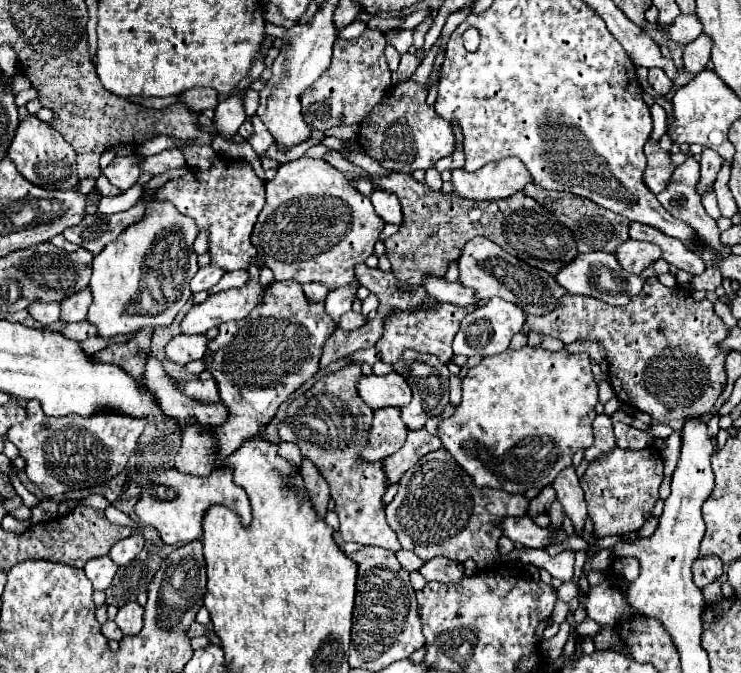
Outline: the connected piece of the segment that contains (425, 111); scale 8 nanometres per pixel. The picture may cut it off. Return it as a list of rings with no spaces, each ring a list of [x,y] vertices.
[[[407,80],[407,82],[391,86],[387,90],[385,98],[381,98],[381,102],[359,124],[359,144],[361,144],[363,152],[367,156],[371,156],[373,160],[377,160],[383,168],[393,170],[393,172],[407,172],[407,174],[411,174],[417,168],[429,170],[439,158],[453,154],[453,150],[455,150],[455,134],[453,134],[451,122],[441,118],[435,112],[435,108],[425,102],[425,98],[427,98],[427,86],[425,84],[417,84],[413,80]]]

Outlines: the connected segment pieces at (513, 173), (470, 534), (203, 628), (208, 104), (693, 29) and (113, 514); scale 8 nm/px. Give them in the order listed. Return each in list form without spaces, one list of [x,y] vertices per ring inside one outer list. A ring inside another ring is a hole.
[[[517,158],[485,164],[477,172],[453,170],[453,192],[469,200],[501,200],[525,188],[531,174]]]
[[[439,448],[425,454],[405,472],[399,480],[399,492],[385,512],[403,550],[415,552],[425,562],[435,556],[463,562],[471,556],[477,568],[485,570],[496,567],[500,562],[497,540],[501,530],[497,528],[497,522],[503,516],[523,516],[527,504],[529,500],[523,494],[477,488],[453,456],[445,448]]]
[[[193,622],[193,626],[187,630],[187,636],[209,636],[209,634],[215,634],[215,628],[213,624],[199,624],[199,622]]]
[[[193,88],[183,94],[183,102],[189,106],[189,110],[203,112],[207,108],[217,108],[219,94],[217,90],[209,90],[209,88]]]
[[[679,14],[671,24],[667,26],[661,26],[657,22],[657,30],[667,38],[671,40],[675,46],[687,46],[689,42],[693,42],[701,32],[703,32],[703,26],[701,22],[693,16],[685,16],[685,14]]]
[[[109,505],[105,509],[104,514],[109,521],[129,527],[136,531],[136,533],[142,534],[142,529],[140,529],[140,527],[130,517],[115,508],[113,505]]]

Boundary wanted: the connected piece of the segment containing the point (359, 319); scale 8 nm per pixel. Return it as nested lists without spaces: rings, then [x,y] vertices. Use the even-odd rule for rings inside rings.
[[[347,312],[345,316],[343,316],[343,324],[341,324],[341,328],[343,330],[355,330],[355,328],[359,328],[359,326],[363,326],[365,324],[365,316],[361,314],[361,312]]]

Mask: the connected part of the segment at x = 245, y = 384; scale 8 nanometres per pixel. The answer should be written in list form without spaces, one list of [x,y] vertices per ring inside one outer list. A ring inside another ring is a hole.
[[[297,282],[269,284],[261,306],[257,306],[249,318],[221,324],[219,334],[209,342],[209,352],[203,362],[207,372],[217,380],[221,402],[229,410],[229,420],[221,430],[215,430],[217,438],[209,438],[197,428],[187,428],[181,436],[175,468],[183,474],[207,477],[217,467],[217,462],[205,458],[213,448],[213,442],[219,448],[219,456],[225,458],[237,450],[243,440],[257,436],[275,416],[277,408],[317,374],[321,348],[333,332],[335,324],[323,304],[309,302]]]

